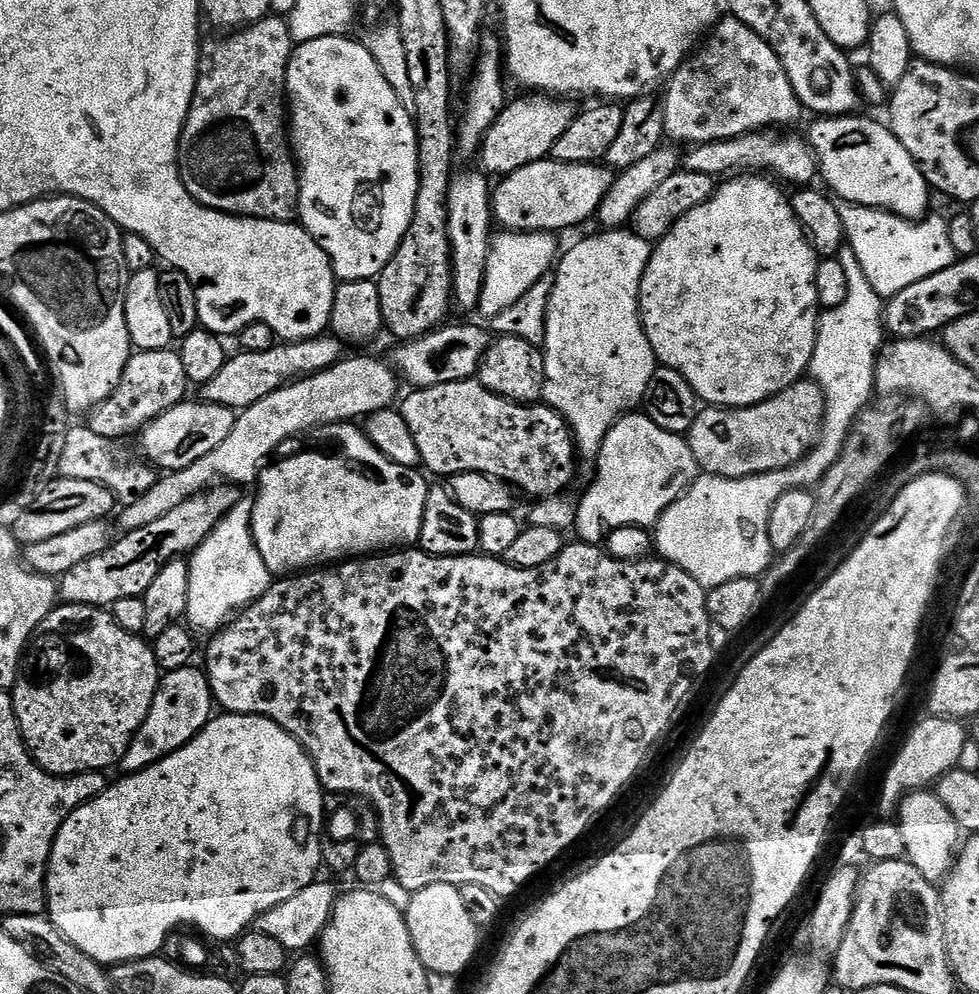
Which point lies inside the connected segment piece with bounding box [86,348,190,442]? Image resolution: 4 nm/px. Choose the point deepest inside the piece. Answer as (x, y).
(153, 381)

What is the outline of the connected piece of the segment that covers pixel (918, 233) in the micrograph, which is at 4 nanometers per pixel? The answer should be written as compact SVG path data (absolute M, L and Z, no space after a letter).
M842 202L839 205L841 222L844 228L844 235L847 245L851 246L852 252L871 288L887 300L894 294L914 282L928 278L931 274L936 274L941 270L946 270L947 266L955 264L958 257L954 246L950 243L948 223L945 217L929 215L921 221L902 219L900 216L890 215L880 209L862 207L857 204Z

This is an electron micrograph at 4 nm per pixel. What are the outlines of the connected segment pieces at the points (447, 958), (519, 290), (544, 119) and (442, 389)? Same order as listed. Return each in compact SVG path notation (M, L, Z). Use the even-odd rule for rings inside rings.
M449 884L426 886L426 890L412 893L410 906L403 914L410 930L410 942L414 942L414 950L424 968L429 972L455 977L467 970L468 963L476 956L482 932L477 928L474 918L470 918L462 902L460 889Z
M500 230L492 237L486 262L486 278L480 295L479 315L494 317L518 302L536 282L553 271L557 237L551 232L509 232Z
M524 94L513 104L512 101L505 103L502 114L498 114L494 126L490 126L480 144L479 167L493 177L503 178L522 166L530 166L530 162L551 157L554 142L566 134L566 126L570 126L574 115L574 109L568 104L571 103L547 94Z
M471 378L469 380L446 382L445 385L436 385L433 388L416 388L409 391L408 397L399 405L398 411L404 415L406 426L412 435L414 446L420 455L420 463L426 469L432 472L444 472L443 474L455 474L457 472L477 472L483 476L489 476L495 480L501 480L503 484L511 486L513 489L525 492L531 498L543 498L545 496L558 496L567 493L568 487L572 484L572 479L576 476L576 460L578 461L578 453L572 442L572 431L568 429L567 422L557 414L554 409L549 408L543 402L534 404L516 404L512 400L502 398L498 394L494 394L490 390L486 390L480 385L479 379Z

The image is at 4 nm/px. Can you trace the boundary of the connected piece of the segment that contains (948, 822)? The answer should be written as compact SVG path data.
M935 791L912 792L900 802L898 823L902 830L906 860L917 868L923 878L933 882L943 881L952 871L958 849L962 844L962 829L950 814L950 810L946 810L946 806Z

